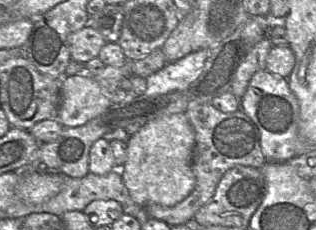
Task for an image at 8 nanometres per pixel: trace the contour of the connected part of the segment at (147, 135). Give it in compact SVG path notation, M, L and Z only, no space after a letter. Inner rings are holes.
M185 113L164 116L142 125L127 142L127 157L120 173L132 200L145 207L150 204L174 206L195 187L192 170L195 132Z

